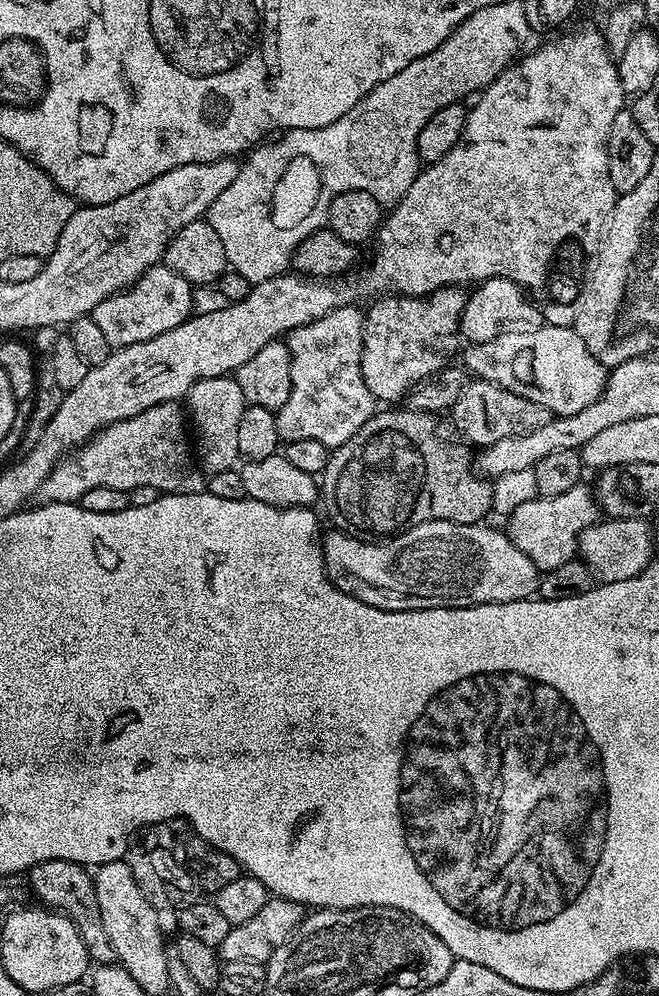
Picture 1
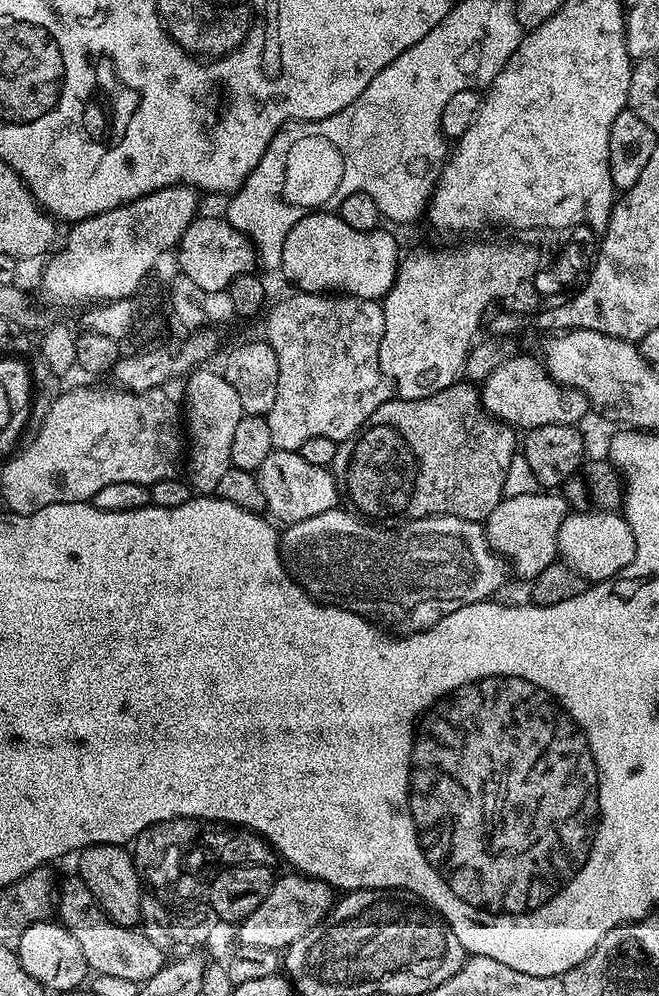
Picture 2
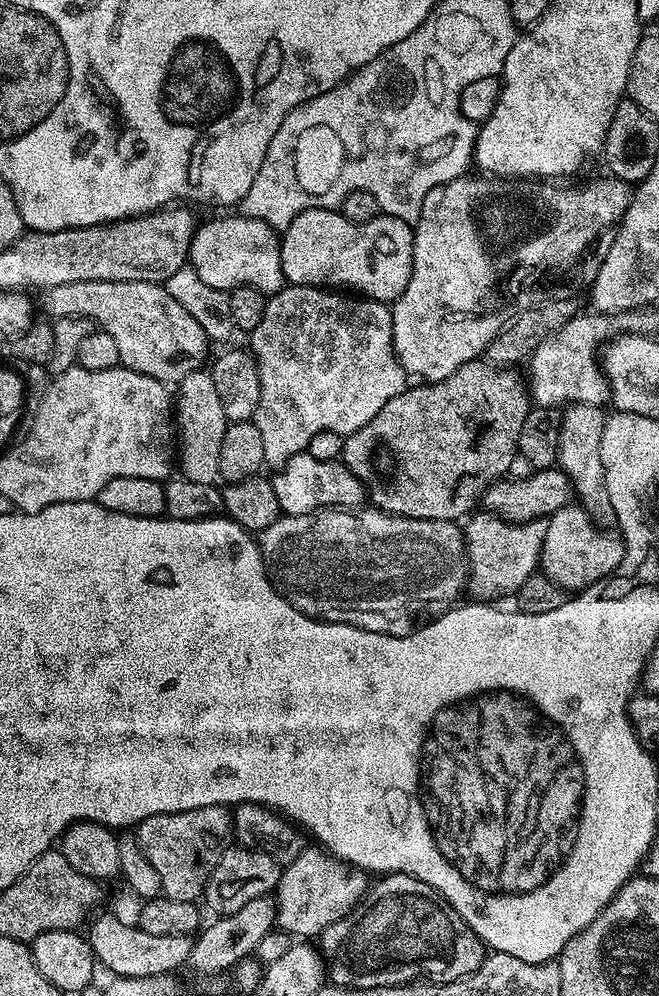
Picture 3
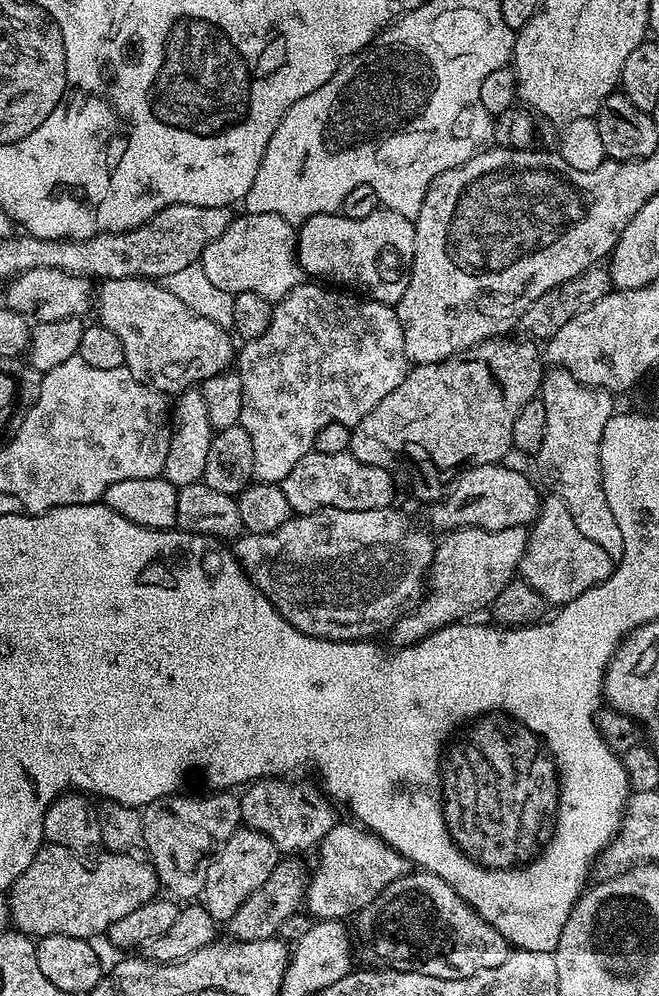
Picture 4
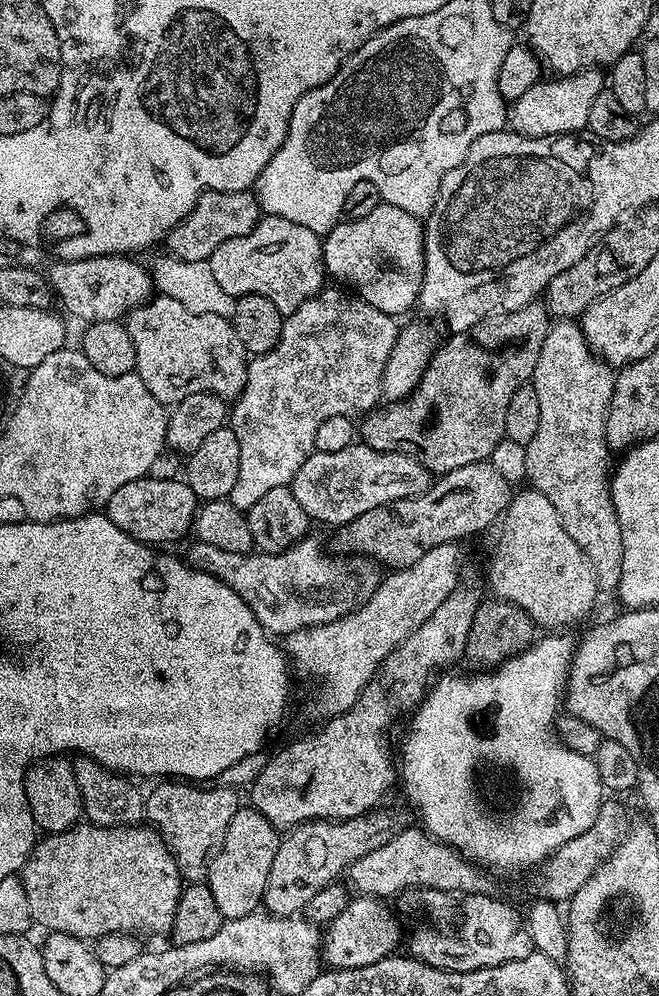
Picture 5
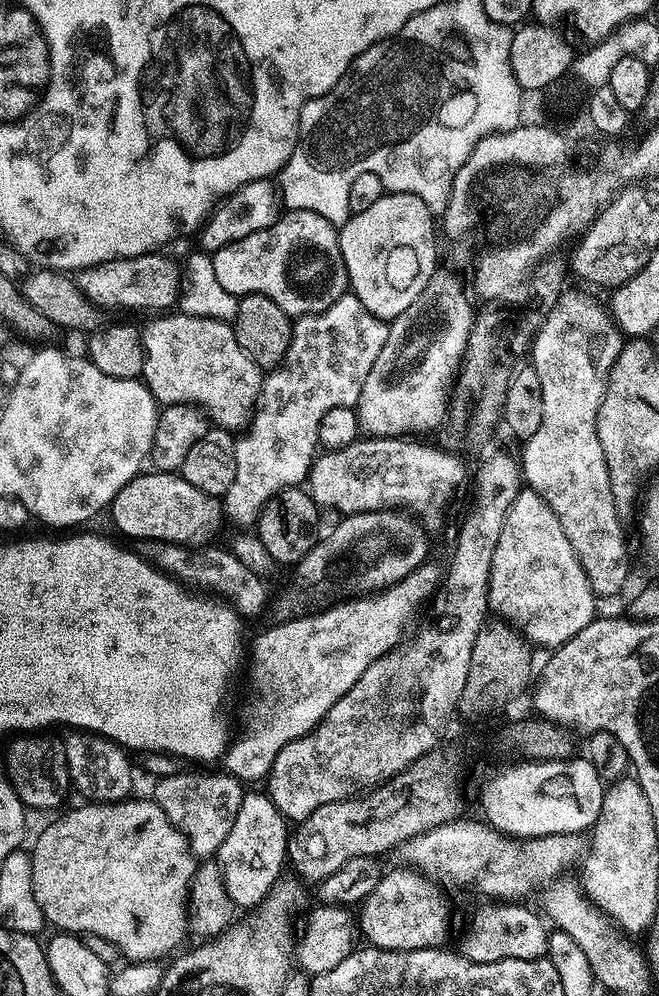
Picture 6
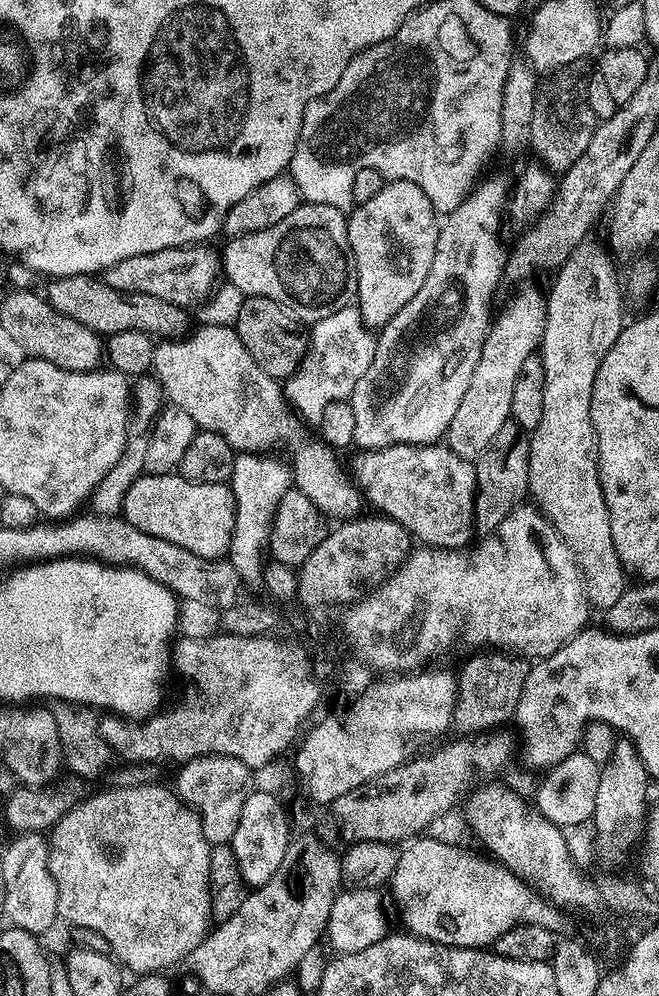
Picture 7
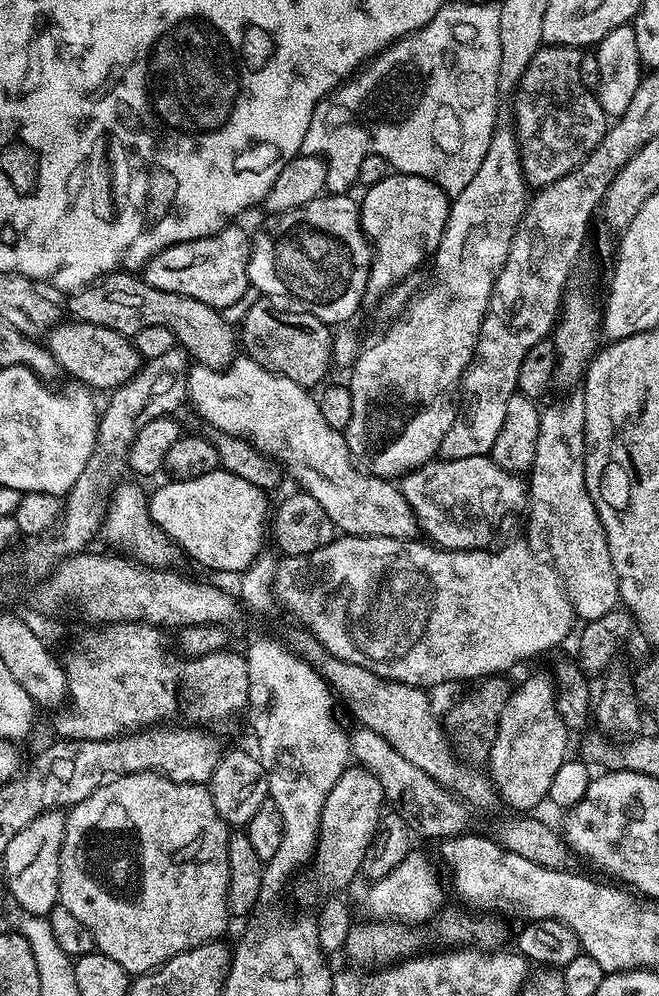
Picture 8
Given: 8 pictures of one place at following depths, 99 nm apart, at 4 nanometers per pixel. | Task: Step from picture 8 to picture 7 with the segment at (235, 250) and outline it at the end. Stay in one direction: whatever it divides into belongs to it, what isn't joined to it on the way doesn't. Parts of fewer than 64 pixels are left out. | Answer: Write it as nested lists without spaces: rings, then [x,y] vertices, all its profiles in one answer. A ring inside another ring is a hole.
[[[185,246],[138,254],[107,269],[106,279],[114,290],[154,294],[154,298],[162,298],[162,302],[174,302],[174,306],[188,310],[191,304],[200,306],[213,295],[218,284],[216,275],[219,277],[222,272],[222,260],[217,249],[215,252],[208,247],[212,246]]]

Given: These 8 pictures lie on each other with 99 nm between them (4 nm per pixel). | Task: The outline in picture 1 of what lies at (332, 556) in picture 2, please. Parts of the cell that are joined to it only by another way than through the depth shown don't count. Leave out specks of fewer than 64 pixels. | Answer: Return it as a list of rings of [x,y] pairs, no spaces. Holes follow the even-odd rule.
[[[431,520],[422,522],[413,528],[407,528],[405,532],[398,532],[391,538],[361,538],[359,535],[348,532],[332,532],[323,537],[324,569],[332,587],[342,594],[358,598],[358,602],[366,602],[366,606],[374,606],[378,610],[390,610],[391,612],[409,612],[410,610],[426,610],[427,608],[473,608],[479,604],[505,604],[515,600],[526,600],[535,597],[538,592],[538,570],[518,546],[508,537],[507,531],[496,528],[487,528],[487,523],[459,524],[458,522],[446,522],[445,520]]]

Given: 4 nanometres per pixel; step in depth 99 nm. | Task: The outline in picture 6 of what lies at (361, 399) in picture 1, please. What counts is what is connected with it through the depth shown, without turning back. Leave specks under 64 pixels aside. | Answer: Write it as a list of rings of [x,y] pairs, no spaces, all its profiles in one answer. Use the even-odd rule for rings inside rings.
[[[351,294],[338,298],[338,302],[334,302],[334,306],[326,311],[299,317],[293,323],[292,341],[284,361],[263,377],[256,411],[252,413],[246,431],[236,441],[234,483],[222,497],[222,512],[240,527],[238,529],[251,529],[259,520],[266,502],[273,500],[282,490],[303,485],[307,481],[318,452],[318,422],[322,422],[322,414],[326,414],[326,410],[334,410],[334,406],[355,408],[362,394],[362,382],[366,382],[366,374],[370,374],[374,358],[382,354],[382,346],[386,346],[387,341],[388,324],[370,314],[357,296]]]

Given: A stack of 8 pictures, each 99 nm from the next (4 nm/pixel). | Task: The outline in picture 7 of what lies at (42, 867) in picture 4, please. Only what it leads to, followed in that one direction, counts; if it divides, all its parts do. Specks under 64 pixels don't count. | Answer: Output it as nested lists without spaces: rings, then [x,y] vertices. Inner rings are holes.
[[[136,784],[133,788],[116,788],[113,792],[100,792],[89,800],[84,800],[68,809],[64,817],[53,824],[50,829],[48,841],[48,865],[50,874],[56,883],[58,890],[58,910],[57,917],[61,921],[65,920],[72,928],[85,928],[86,930],[98,930],[106,942],[110,942],[112,947],[111,955],[129,973],[132,974],[160,974],[164,968],[172,968],[176,963],[187,961],[188,955],[196,949],[205,936],[210,931],[210,923],[213,919],[212,914],[212,883],[210,882],[210,860],[212,845],[204,837],[202,822],[196,809],[189,808],[171,787],[163,788],[160,784]]]

